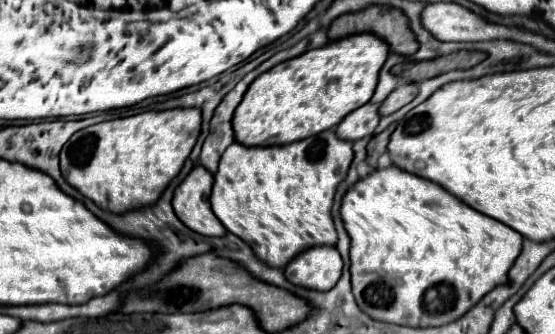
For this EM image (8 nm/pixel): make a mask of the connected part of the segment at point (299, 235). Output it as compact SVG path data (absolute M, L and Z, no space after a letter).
M334 129L318 133L314 137L274 147L246 147L234 141L220 157L218 171L214 175L214 187L210 205L222 225L246 241L256 255L272 265L284 267L294 255L314 245L336 245L336 229L330 217L332 199L338 183L346 177L352 163L352 141L340 139Z

